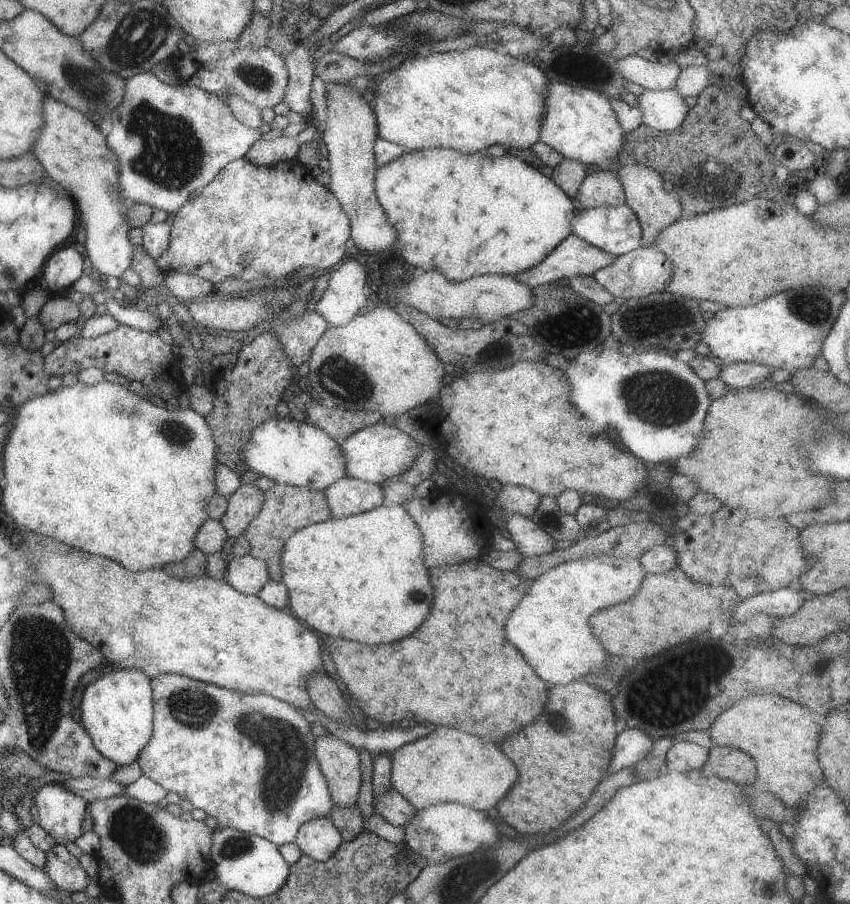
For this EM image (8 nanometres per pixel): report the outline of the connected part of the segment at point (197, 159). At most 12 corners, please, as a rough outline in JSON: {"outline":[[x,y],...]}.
{"outline":[[126,79],[119,194],[176,213],[261,132],[218,94]]}

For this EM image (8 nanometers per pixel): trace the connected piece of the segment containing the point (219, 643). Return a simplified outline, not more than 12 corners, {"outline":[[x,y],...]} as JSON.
{"outline":[[50,537],[37,582],[105,661],[299,711],[322,638],[223,579]]}

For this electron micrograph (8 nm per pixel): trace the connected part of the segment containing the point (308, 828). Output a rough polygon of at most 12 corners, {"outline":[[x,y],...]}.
{"outline":[[327,816],[299,826],[294,843],[325,862],[342,838]]}

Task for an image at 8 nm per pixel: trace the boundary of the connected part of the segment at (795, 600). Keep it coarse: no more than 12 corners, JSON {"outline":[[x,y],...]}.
{"outline":[[788,587],[742,599],[729,622],[750,614],[789,616],[811,597]]}

